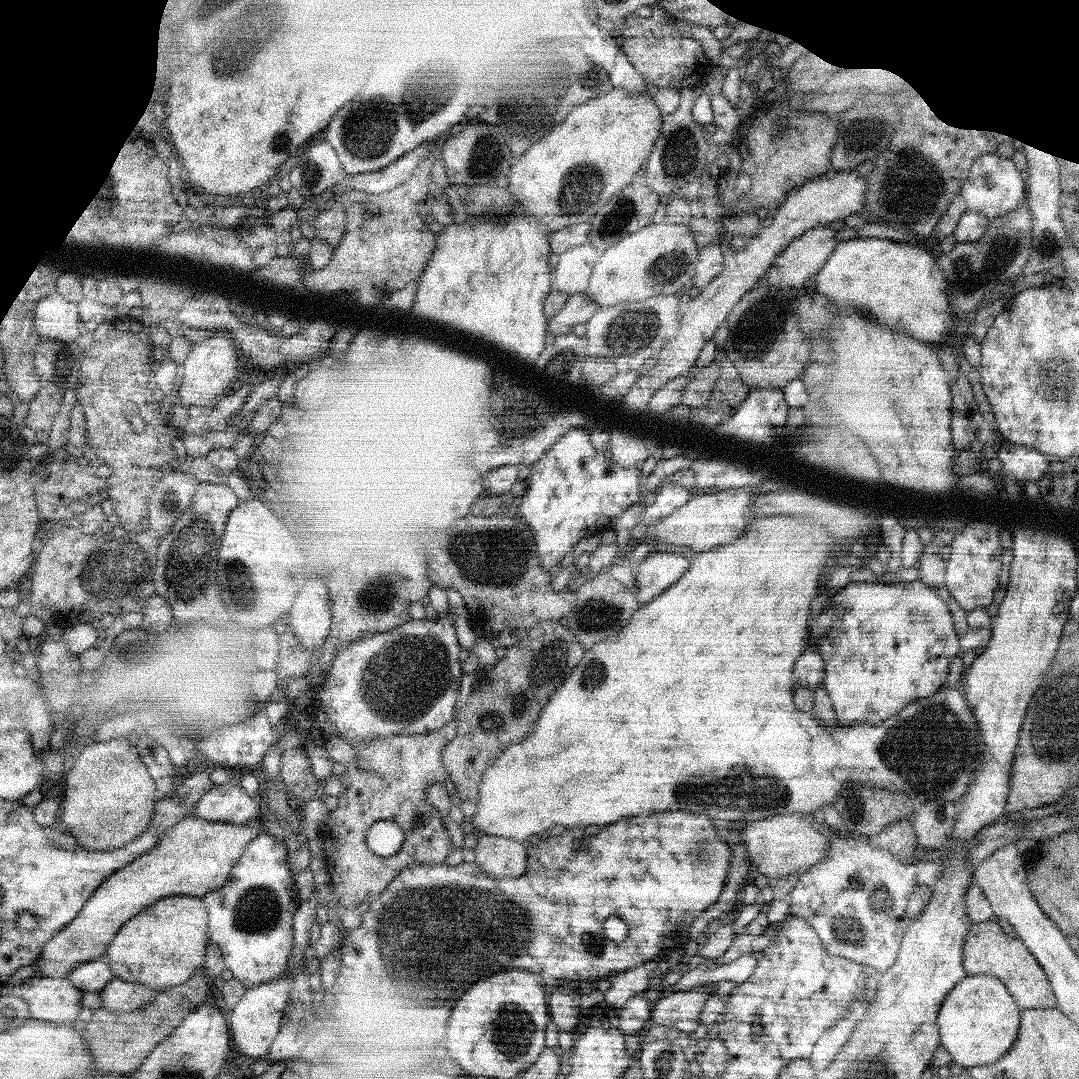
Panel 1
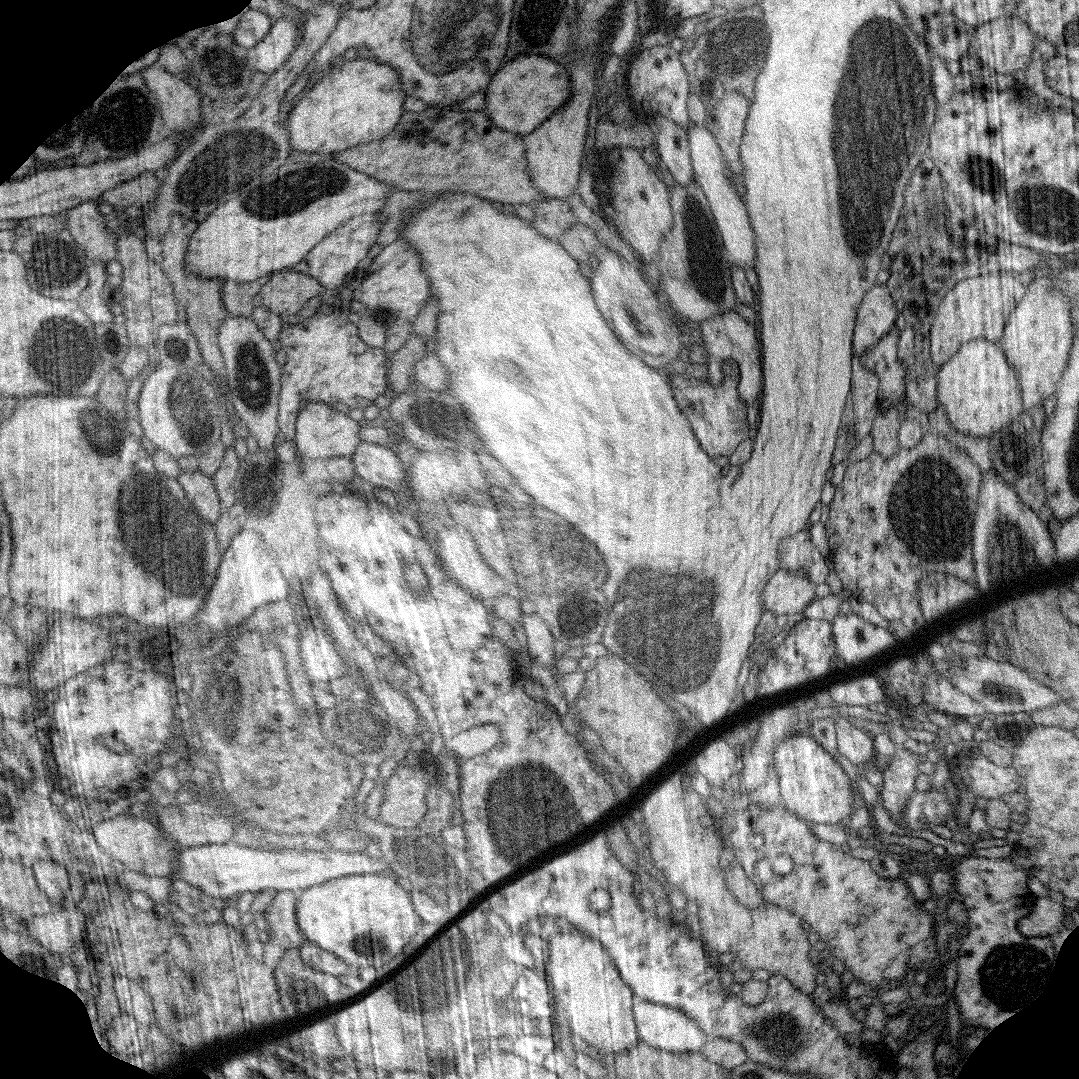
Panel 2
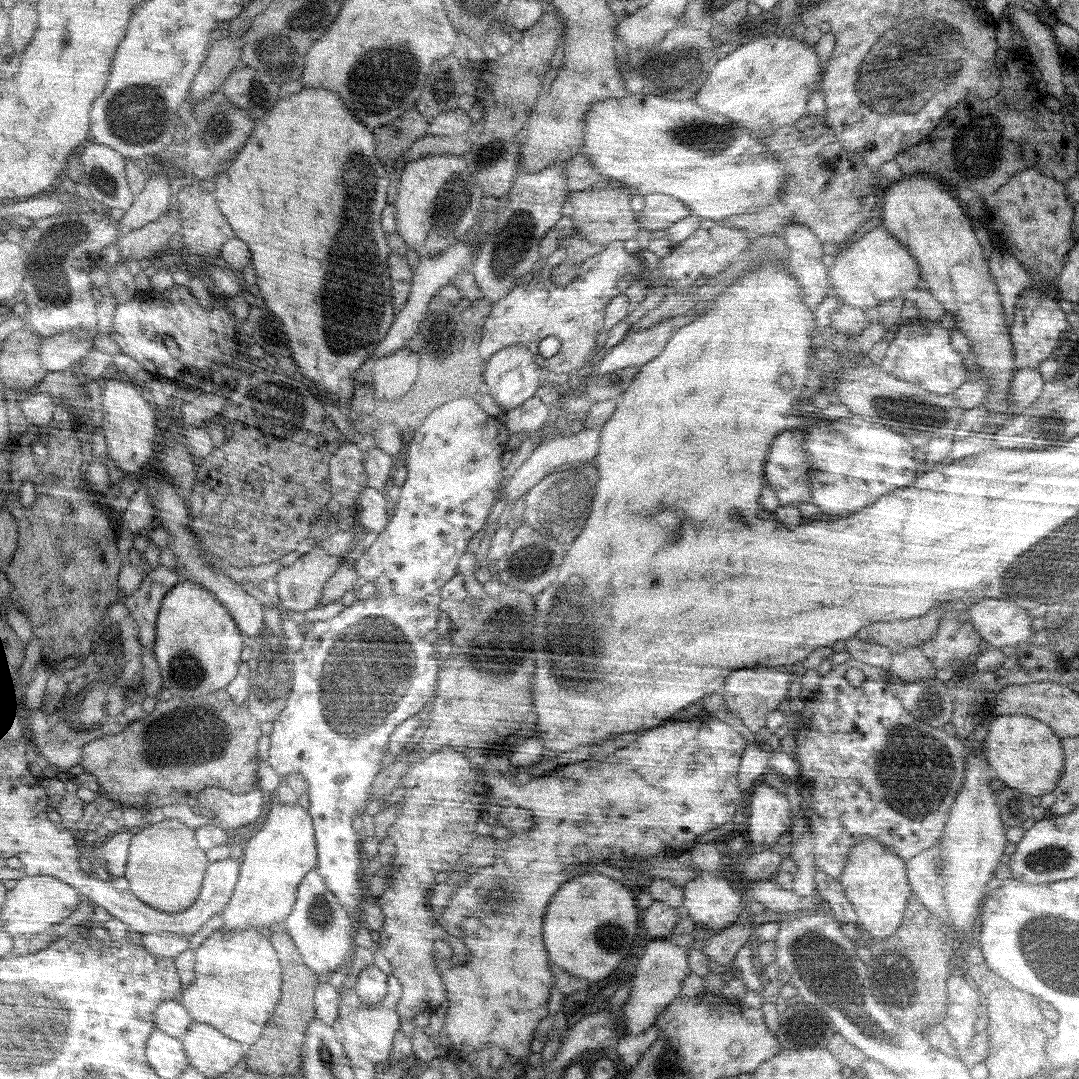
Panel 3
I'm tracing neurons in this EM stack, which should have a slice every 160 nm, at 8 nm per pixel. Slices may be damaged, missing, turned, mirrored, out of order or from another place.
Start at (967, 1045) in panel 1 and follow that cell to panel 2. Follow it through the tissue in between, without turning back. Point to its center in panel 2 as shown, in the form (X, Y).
(979, 386)

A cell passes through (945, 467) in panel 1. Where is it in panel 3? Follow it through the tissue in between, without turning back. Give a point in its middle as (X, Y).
(664, 147)

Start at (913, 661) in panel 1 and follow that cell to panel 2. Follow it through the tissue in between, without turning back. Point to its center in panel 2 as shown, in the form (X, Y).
(745, 346)

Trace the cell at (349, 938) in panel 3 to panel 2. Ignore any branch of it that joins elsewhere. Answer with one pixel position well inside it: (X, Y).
(662, 1026)

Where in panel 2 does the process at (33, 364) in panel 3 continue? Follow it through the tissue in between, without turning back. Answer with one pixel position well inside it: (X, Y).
(14, 882)

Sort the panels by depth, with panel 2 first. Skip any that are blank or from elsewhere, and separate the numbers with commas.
2, 3, 1

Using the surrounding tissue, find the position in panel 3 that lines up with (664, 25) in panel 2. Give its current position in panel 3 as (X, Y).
(1071, 292)

